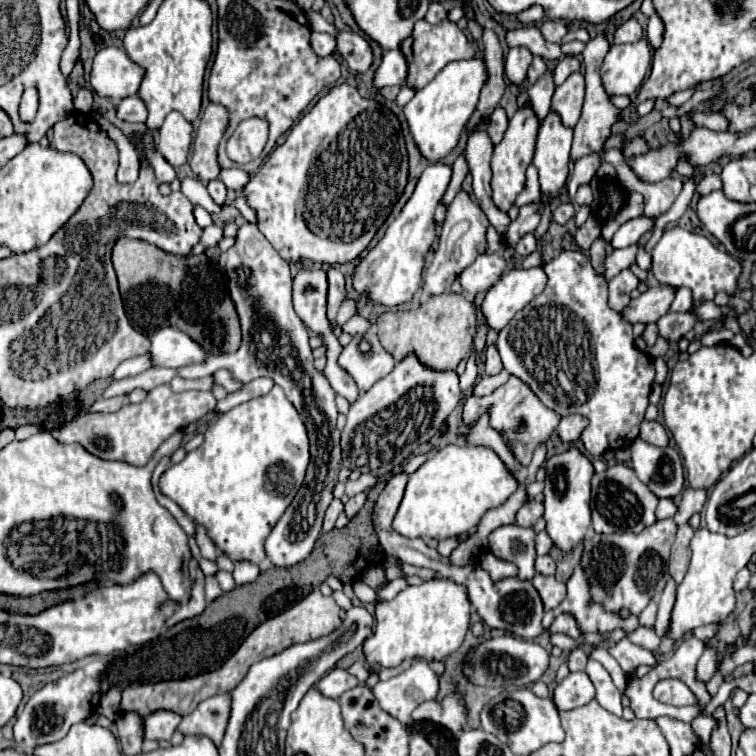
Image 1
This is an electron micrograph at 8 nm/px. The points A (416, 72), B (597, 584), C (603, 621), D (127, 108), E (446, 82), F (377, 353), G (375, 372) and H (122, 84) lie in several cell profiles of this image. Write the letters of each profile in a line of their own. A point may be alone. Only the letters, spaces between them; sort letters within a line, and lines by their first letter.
A
B
C
D
E
F G
H

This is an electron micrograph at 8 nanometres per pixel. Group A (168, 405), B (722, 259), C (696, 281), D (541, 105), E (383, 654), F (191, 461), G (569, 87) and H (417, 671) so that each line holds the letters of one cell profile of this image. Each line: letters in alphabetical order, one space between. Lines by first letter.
A
B C
D
E
F
G
H

